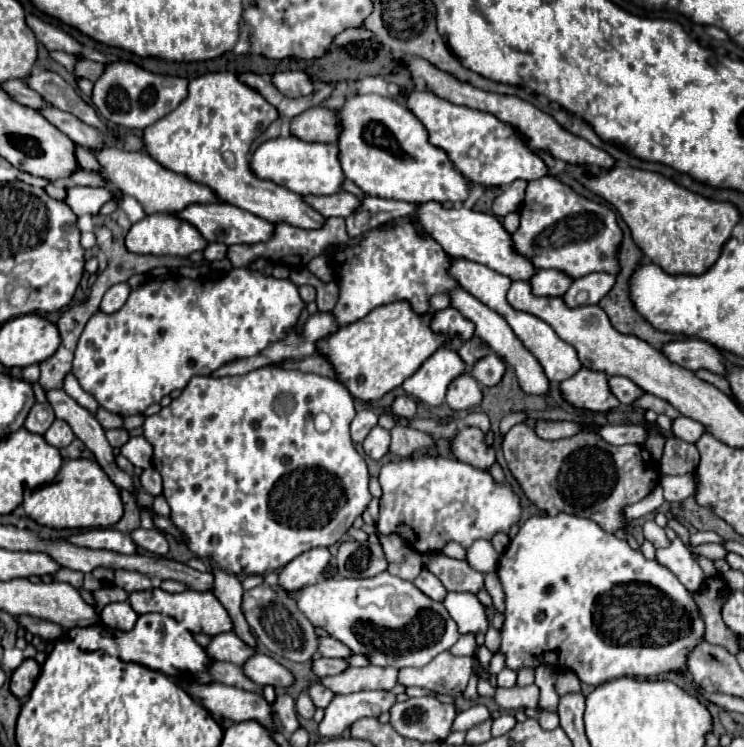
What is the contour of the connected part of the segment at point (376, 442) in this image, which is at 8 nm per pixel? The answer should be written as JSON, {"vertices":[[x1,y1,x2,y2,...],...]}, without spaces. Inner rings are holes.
{"vertices":[[376,425,370,433,368,433,368,437,364,439,364,451,366,451,366,455,370,455,372,459,382,459,386,453,388,453,388,447,390,447,390,431,388,429,384,429,384,427,380,427,380,425]]}

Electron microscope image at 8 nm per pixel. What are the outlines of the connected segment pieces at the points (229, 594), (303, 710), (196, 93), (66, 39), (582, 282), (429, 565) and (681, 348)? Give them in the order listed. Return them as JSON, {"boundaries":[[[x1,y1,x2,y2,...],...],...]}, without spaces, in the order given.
{"boundaries":[[[216,567,212,569,212,573,214,573,214,589,212,589,212,593,222,603,222,607,228,611,228,615,230,615,230,619,234,623,234,633,242,641,246,641,248,645,254,647,256,645,254,637,250,635,248,623,246,623,246,619,244,619,244,615,240,611,242,593,244,593,240,581,236,579,236,575,230,575,230,573,226,573,222,569,216,569]],[[302,693,302,695,298,697,298,701,296,701,296,711,298,711,298,715,304,717,304,719,312,719,312,717,314,717,316,707,314,707,312,699,308,697,308,693]],[[206,73,190,81,188,97,172,113,144,129,144,151,166,169,208,185,222,201,250,211,270,223,290,221,290,225,298,225,298,229,318,229,326,217,314,213,314,209,302,201,302,195,272,181,258,179,250,169,250,145,276,119,276,107,258,91,238,81,234,73]],[[28,15,26,23,34,31,36,39,48,51,64,51,64,53,70,53,74,57,82,57,84,55,82,45,74,37,70,37,68,33,64,33,60,27,52,25,52,23,46,23,46,21,42,21,40,17,34,17,34,15]],[[590,273,572,283,566,291,564,301,568,307,596,305,616,283,616,277,610,273]],[[440,553,438,557,426,561,424,569,434,573,448,591,466,591,476,595,480,589,484,589,484,575,474,571,466,561,450,559]],[[682,339,682,341,670,341,660,347,660,351,680,367,686,367,690,371,696,369,708,369,712,373,726,373,720,351,702,341,702,339]]]}

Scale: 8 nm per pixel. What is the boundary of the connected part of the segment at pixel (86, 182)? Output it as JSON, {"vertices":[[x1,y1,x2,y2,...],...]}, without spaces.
{"vertices":[[76,169,74,173,70,173,70,181,74,185,82,185,82,187,106,187,108,181,104,179,104,173,100,171,84,171,84,169]]}

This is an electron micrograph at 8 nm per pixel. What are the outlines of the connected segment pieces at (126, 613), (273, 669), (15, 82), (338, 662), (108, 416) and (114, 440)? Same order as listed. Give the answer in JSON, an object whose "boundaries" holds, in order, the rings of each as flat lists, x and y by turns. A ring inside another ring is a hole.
{"boundaries":[[[124,601,124,603,108,603,100,611,100,621,106,627,120,629,120,631,130,631,138,619,138,613]],[[254,655,244,663,244,673,258,685,272,685,272,687,290,687,294,685,294,675,284,665,268,655]],[[10,79,10,81,4,81,2,87,22,105,26,107,32,107,32,109,44,109,44,107,50,107,48,101,44,101,38,93,34,93,30,87,26,87,26,83,22,83,22,79]],[[320,657,320,659,314,661,314,673,320,679,344,673,346,669,348,669,348,661,346,659,326,659,326,657]],[[98,407,98,411,96,411,94,417,96,417,96,421,98,421,102,427,122,427,122,417,118,417,118,415,102,409,102,407]],[[112,429,112,431,106,431,106,439,108,439,108,443,110,443,112,447,120,449,124,443,128,443,130,435,128,435,126,429]]]}

